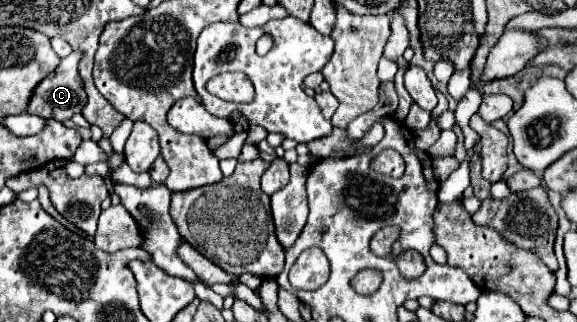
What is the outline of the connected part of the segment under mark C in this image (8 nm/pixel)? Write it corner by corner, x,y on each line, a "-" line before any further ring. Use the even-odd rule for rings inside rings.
72,51
60,61
56,71
36,87
28,113
42,115
44,119
52,117
62,123
82,111
86,105
86,93
78,75
80,57
80,51

